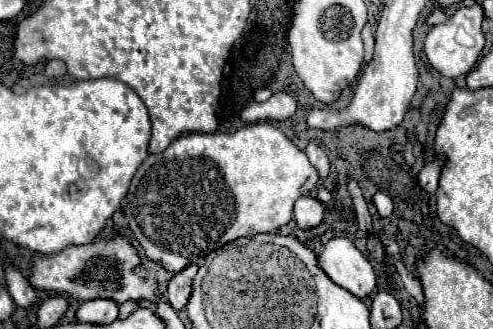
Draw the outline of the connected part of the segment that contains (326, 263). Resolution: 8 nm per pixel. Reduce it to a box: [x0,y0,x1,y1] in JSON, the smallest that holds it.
[318,238,376,298]

